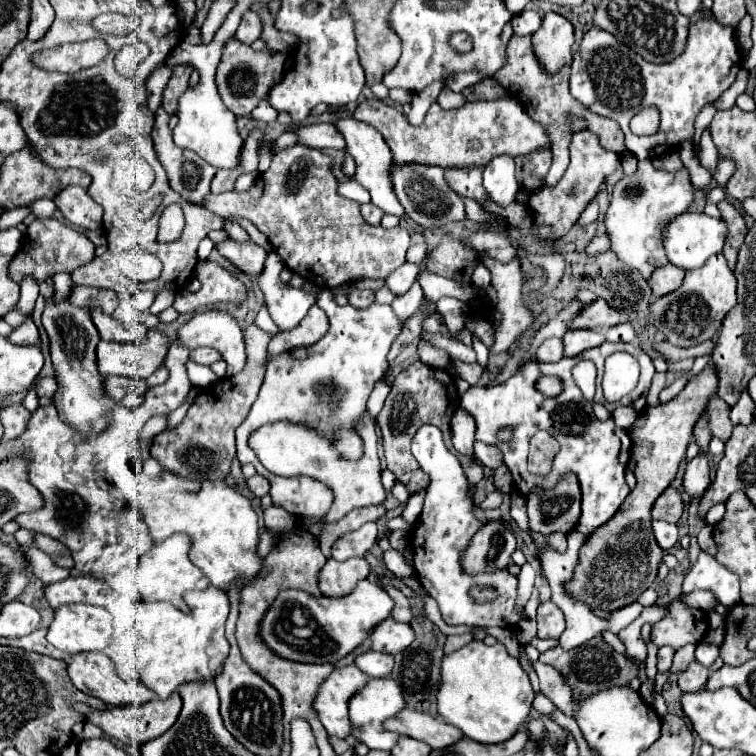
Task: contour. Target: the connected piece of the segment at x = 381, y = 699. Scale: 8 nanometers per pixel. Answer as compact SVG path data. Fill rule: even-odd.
M371 677L359 693L355 693L349 699L349 721L351 721L351 737L355 737L359 743L367 745L369 749L379 749L379 751L389 751L397 743L397 733L387 733L383 729L383 721L387 717L397 715L405 707L403 693L391 677Z

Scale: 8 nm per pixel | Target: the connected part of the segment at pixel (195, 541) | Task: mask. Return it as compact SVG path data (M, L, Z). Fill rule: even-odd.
M163 469L159 477L141 481L139 491L129 497L127 507L135 509L143 517L153 543L165 541L171 533L187 533L191 537L189 557L193 565L197 565L211 585L219 589L227 589L235 577L245 577L245 581L251 581L251 577L261 571L261 559L257 557L257 515L251 509L249 499L233 491L225 481L191 481Z

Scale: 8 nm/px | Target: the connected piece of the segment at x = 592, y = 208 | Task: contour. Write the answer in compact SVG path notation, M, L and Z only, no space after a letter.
M593 199L589 205L587 205L587 209L581 213L581 217L579 217L579 225L587 225L587 223L593 223L593 221L597 221L597 217L599 217L599 205L597 205L597 199Z

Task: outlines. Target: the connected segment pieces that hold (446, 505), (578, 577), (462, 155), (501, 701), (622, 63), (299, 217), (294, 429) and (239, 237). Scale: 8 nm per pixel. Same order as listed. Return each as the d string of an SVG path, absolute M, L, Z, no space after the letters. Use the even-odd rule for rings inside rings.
M423 425L415 437L411 447L415 459L431 477L429 491L425 497L423 513L415 525L411 549L415 553L415 565L419 581L429 591L429 595L437 601L443 621L447 625L469 625L469 627L515 627L521 619L521 613L515 613L515 595L517 595L517 577L507 571L491 573L491 575L467 575L459 567L459 555L469 545L471 537L481 529L481 521L473 515L473 499L469 497L469 483L463 475L463 469L453 453L447 451L441 431L435 425ZM419 527L423 529L423 537L419 539ZM471 587L491 587L497 597L491 603L477 603L471 599Z
M709 365L699 375L691 377L687 387L669 403L659 407L645 407L631 427L631 457L635 459L637 487L619 507L619 513L601 525L585 545L579 549L579 563L575 565L573 577L565 585L565 593L585 603L593 611L611 613L625 605L631 605L639 595L655 583L657 569L663 559L663 549L657 545L651 529L651 507L655 499L671 485L679 471L679 463L685 459L687 445L693 437L695 423L709 407L709 399L717 397L719 375Z
M515 97L501 101L467 101L457 109L441 109L433 103L423 125L411 125L401 111L381 99L359 103L353 117L379 129L393 153L395 163L425 163L439 167L485 165L495 155L503 153L521 157L533 153L533 149L551 149L551 137L543 123L531 119Z
M471 641L459 651L443 657L437 711L447 723L461 729L463 735L473 741L507 741L527 721L533 697L535 693L527 673L501 643L485 645L483 641Z
M713 15L701 17L699 21L691 23L685 51L677 59L673 59L669 63L661 63L661 65L643 61L641 55L637 55L635 51L631 51L629 47L619 43L611 33L607 33L607 31L603 31L599 27L593 27L593 29L589 29L585 33L585 37L583 37L583 41L579 45L579 53L573 53L571 95L575 99L579 99L593 113L617 121L621 131L625 133L627 149L637 159L655 159L655 157L661 155L663 149L679 147L681 141L693 137L693 131L695 131L693 123L695 123L695 117L699 115L699 111L703 109L703 105L713 103L735 81L735 75L737 75L739 69L741 69L741 51L739 51L737 41L735 41L735 29L729 27L729 25L719 23ZM645 107L657 107L659 115L661 115L661 123L659 123L659 131L657 133L639 137L639 135L635 135L631 131L629 123Z
M301 145L289 147L275 155L271 167L255 179L249 191L209 195L205 207L221 217L249 219L261 233L267 235L275 253L279 253L283 263L293 273L299 273L321 289L335 289L359 279L387 279L397 267L405 263L405 253L409 247L407 229L383 229L381 225L367 225L359 213L359 203L337 195L337 181L329 169L329 157L317 149L307 149Z
M365 411L353 425L353 429L363 439L363 455L359 459L347 459L343 457L333 441L323 435L319 429L307 425L307 423L295 423L295 421L275 421L259 427L249 437L249 447L257 453L259 461L275 475L293 477L293 475L307 475L317 481L323 481L329 485L329 489L335 495L335 501L331 505L331 511L323 517L325 523L339 521L343 515L347 515L355 507L363 505L381 505L385 501L385 489L379 479L379 459L377 459L377 433L375 433L375 417L371 417L369 411Z
M225 219L223 229L225 229L225 231L229 233L229 237L231 237L231 239L235 239L235 241L247 241L247 239L249 239L249 235L245 233L245 229L243 229L239 223L235 223L235 221Z

